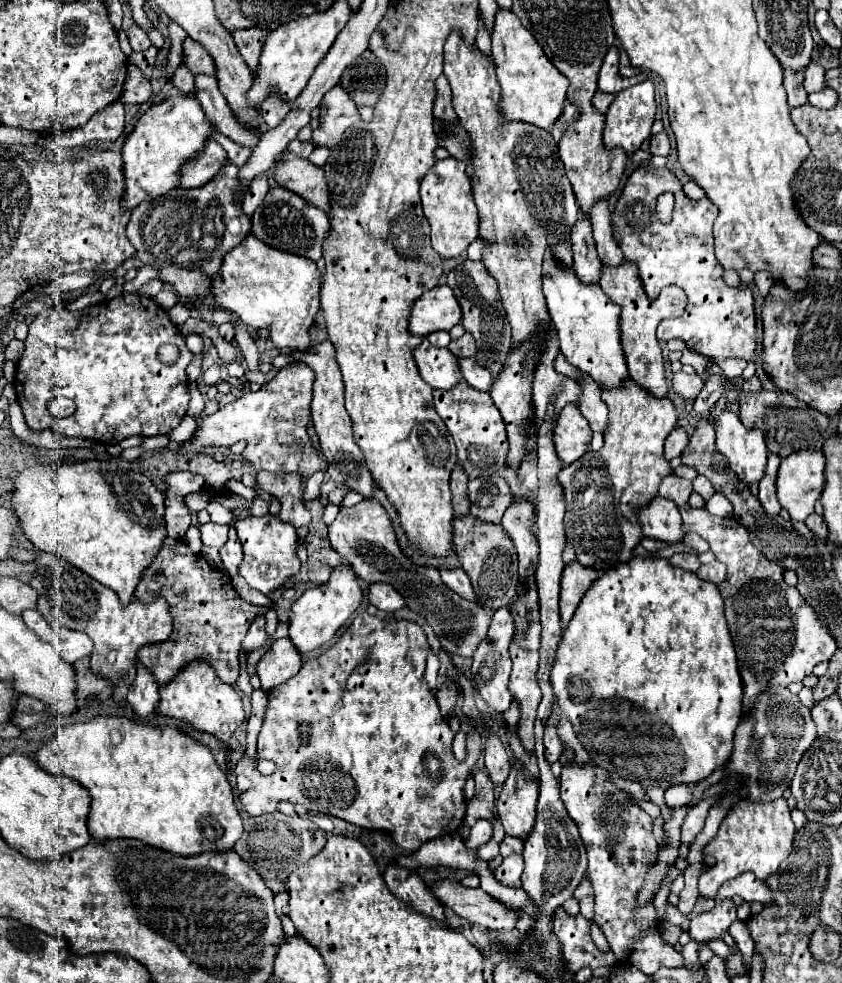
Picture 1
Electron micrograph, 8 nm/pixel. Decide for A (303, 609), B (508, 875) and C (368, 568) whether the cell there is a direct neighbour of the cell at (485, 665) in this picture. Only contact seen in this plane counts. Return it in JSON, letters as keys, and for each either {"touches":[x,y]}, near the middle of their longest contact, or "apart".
{"A":"apart","B":"apart","C":{"touches":[486,634]}}

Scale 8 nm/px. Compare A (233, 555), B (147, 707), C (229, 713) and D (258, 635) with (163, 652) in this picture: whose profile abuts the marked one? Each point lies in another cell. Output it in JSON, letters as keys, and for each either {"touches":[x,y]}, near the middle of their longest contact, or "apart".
{"A":{"touches":[227,572]},"B":{"touches":[149,670]},"C":{"touches":[209,663]},"D":{"touches":[248,627]}}

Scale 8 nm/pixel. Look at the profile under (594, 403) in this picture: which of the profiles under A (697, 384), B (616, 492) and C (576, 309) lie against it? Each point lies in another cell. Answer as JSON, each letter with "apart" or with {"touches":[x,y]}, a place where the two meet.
{"A":"apart","B":{"touches":[607,409]},"C":{"touches":[592,378]}}

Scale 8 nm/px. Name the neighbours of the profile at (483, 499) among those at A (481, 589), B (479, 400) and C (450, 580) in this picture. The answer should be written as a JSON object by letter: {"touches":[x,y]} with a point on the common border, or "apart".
{"A":{"touches":[483,519]},"B":{"touches":[486,475]},"C":"apart"}

